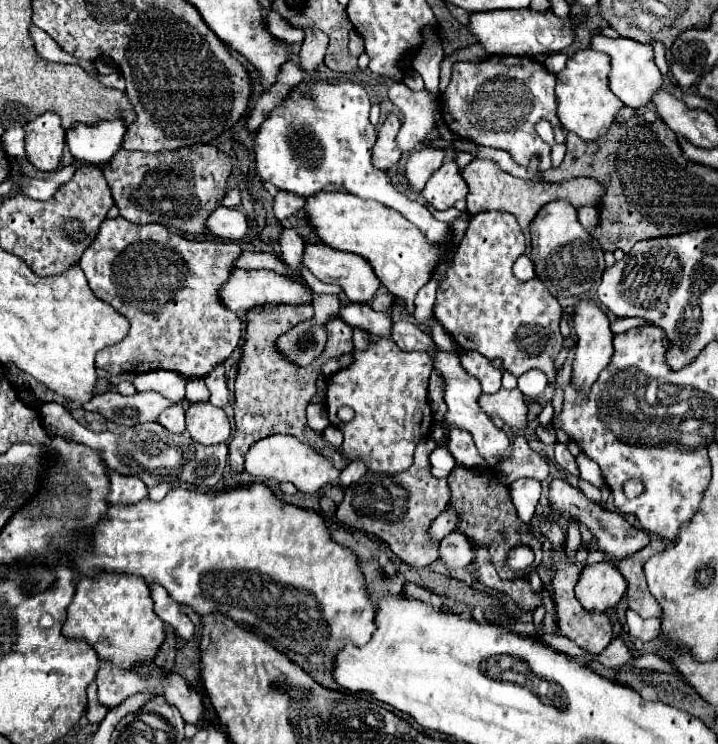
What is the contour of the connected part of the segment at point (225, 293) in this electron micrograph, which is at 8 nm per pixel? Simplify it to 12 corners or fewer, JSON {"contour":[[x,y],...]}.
{"contour":[[237,269],[221,287],[237,313],[311,303],[309,285],[275,273]]}

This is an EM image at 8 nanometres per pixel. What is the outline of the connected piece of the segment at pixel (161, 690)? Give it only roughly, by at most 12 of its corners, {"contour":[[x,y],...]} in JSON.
{"contour":[[101,661],[95,683],[107,709],[131,695],[165,697],[185,723],[205,721],[201,695],[155,661],[121,669]]}

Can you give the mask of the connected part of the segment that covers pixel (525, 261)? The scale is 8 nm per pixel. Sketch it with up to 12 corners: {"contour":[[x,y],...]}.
{"contour":[[527,255],[515,261],[513,273],[521,281],[533,279],[533,263]]}

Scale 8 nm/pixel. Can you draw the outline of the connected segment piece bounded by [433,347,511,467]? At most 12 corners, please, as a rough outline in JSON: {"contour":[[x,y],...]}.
{"contour":[[433,353],[445,379],[447,447],[451,427],[467,429],[481,457],[497,467],[509,435],[477,407],[481,385],[457,353]]}

